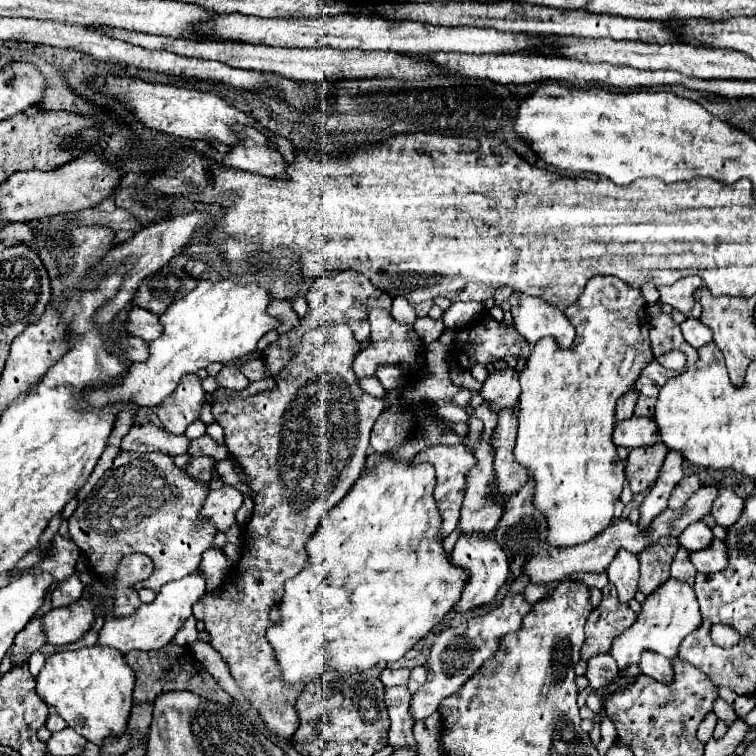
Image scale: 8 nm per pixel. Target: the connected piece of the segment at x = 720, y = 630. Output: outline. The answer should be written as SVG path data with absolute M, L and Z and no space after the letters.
M714 625L712 627L712 641L724 649L730 649L734 645L738 645L738 641L742 639L742 635L738 631L734 631L728 625Z

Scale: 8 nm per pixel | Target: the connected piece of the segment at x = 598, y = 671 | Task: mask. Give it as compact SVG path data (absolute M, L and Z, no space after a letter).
M610 653L596 655L588 661L588 671L586 671L585 676L592 689L600 689L618 677L616 661L612 661Z

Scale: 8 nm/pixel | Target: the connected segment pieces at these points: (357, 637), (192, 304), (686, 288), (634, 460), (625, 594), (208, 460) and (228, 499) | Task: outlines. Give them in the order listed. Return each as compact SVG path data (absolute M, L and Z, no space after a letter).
M384 457L380 461L376 461L376 465L372 469L364 469L364 473L360 475L360 479L356 479L356 483L352 485L352 491L348 491L348 495L344 495L344 499L332 507L326 517L320 521L316 533L308 539L306 543L306 551L308 551L308 565L292 579L286 581L284 589L284 599L278 605L278 609L282 611L282 621L280 625L272 625L266 633L270 645L276 651L276 657L280 661L282 667L282 679L290 685L294 683L310 683L318 677L322 677L322 673L326 669L334 669L342 675L352 675L364 669L374 667L374 663L378 661L398 661L400 657L404 657L404 653L408 649L412 649L414 643L418 643L434 625L438 625L446 613L458 603L460 599L460 591L464 587L464 583L468 581L468 571L462 567L452 565L450 555L444 551L444 537L440 537L440 513L434 501L434 483L436 483L436 475L434 475L434 467L428 463L404 463L392 457Z
M200 281L188 297L172 303L172 307L168 307L168 311L164 311L158 317L164 331L158 339L148 343L150 357L144 363L132 363L124 373L124 379L120 379L116 387L96 387L96 391L88 391L84 399L88 399L92 407L110 407L116 403L130 403L134 407L158 407L158 403L178 387L182 375L206 369L210 363L216 363L216 361L228 363L232 359L238 359L242 355L256 351L256 343L262 339L262 335L266 335L268 331L280 325L278 319L266 313L268 305L270 305L270 295L258 283L238 285L234 281L218 281L218 283Z
M688 277L688 279L680 279L674 285L668 287L658 287L660 291L660 301L672 305L674 309L682 311L686 317L700 317L700 303L694 299L694 291L700 289L704 283L700 277Z
M664 443L630 451L626 461L626 479L630 481L632 493L648 493L648 489L658 479L666 453L668 447L664 447Z
M618 551L616 559L610 563L606 569L610 581L618 589L618 597L628 603L636 591L638 591L638 577L640 577L640 567L638 567L638 557L630 551Z
M190 457L190 461L184 467L186 475L192 475L192 479L200 479L202 483L208 483L212 479L212 469L216 465L216 459L212 457Z
M224 485L222 489L208 493L208 499L204 501L200 515L204 515L204 519L212 519L218 531L226 531L230 525L234 525L236 511L240 509L242 499L244 495L236 487Z

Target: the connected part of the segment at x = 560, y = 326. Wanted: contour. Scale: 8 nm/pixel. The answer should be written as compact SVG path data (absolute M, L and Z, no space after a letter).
M520 291L510 295L510 305L514 327L526 337L530 347L534 347L546 335L554 335L560 347L572 347L574 327L558 307Z

